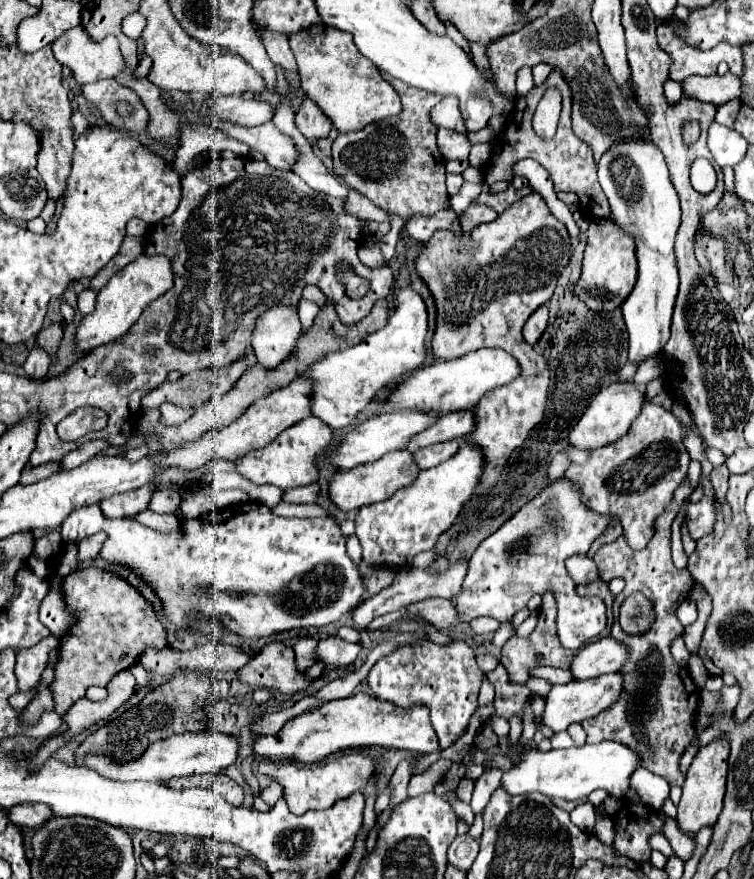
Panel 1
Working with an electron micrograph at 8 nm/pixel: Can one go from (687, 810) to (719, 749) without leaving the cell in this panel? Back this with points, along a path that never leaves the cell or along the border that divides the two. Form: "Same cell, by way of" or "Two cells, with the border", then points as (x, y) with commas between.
Same cell, by way of (710, 786), (719, 766)

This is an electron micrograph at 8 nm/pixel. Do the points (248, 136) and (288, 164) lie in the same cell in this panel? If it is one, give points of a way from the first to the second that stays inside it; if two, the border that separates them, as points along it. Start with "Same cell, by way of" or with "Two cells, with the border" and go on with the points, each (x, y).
Same cell, by way of (287, 165)

